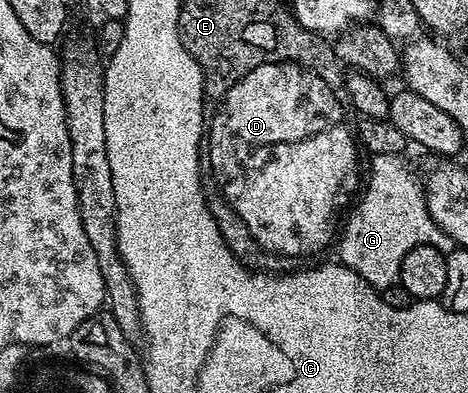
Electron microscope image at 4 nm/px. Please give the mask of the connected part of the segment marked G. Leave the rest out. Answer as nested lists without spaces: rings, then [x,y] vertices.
[[[379,155],[370,160],[365,194],[354,207],[349,222],[346,225],[344,222],[340,234],[340,264],[355,271],[355,275],[362,277],[372,289],[378,291],[400,282],[403,259],[415,247],[434,245],[445,251],[451,245],[448,235],[431,219],[422,182],[405,166],[405,159],[401,155]]]

